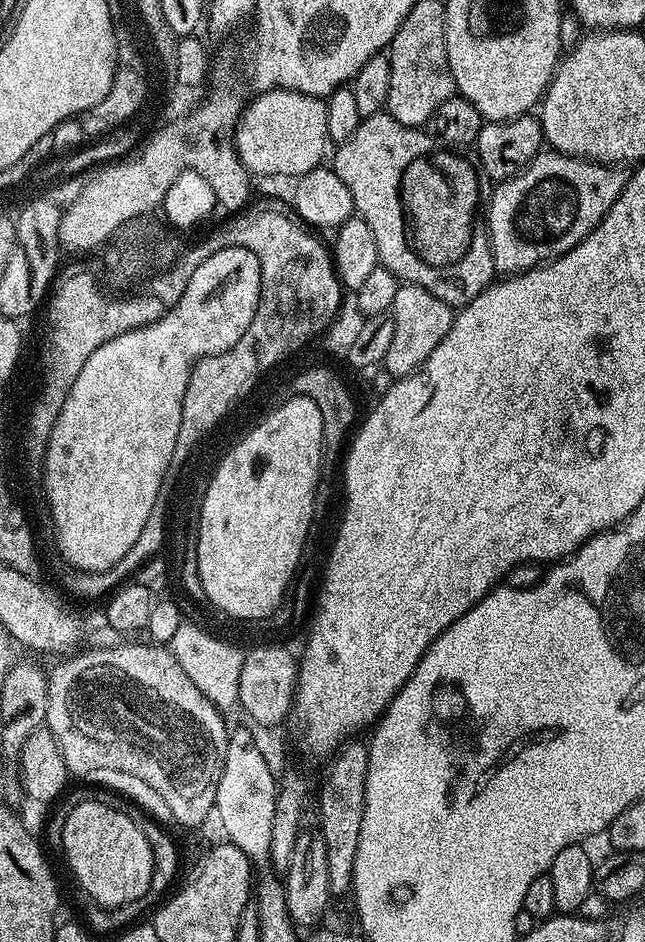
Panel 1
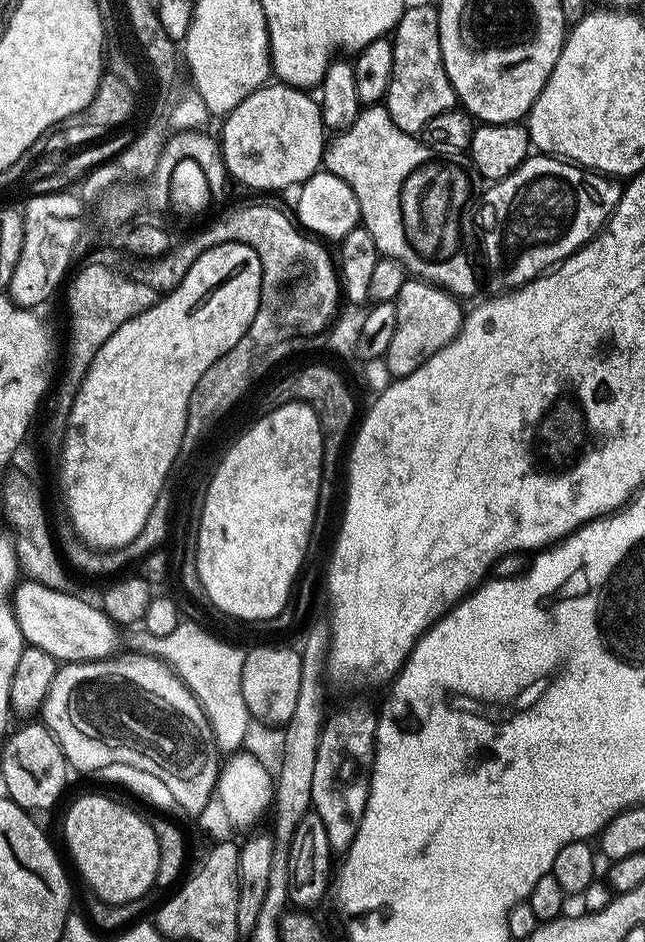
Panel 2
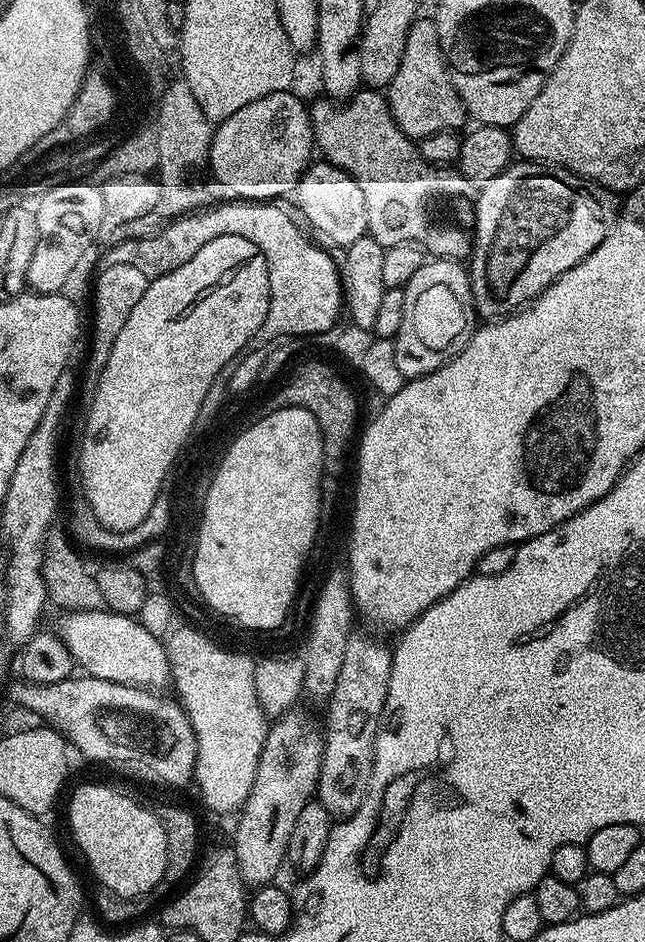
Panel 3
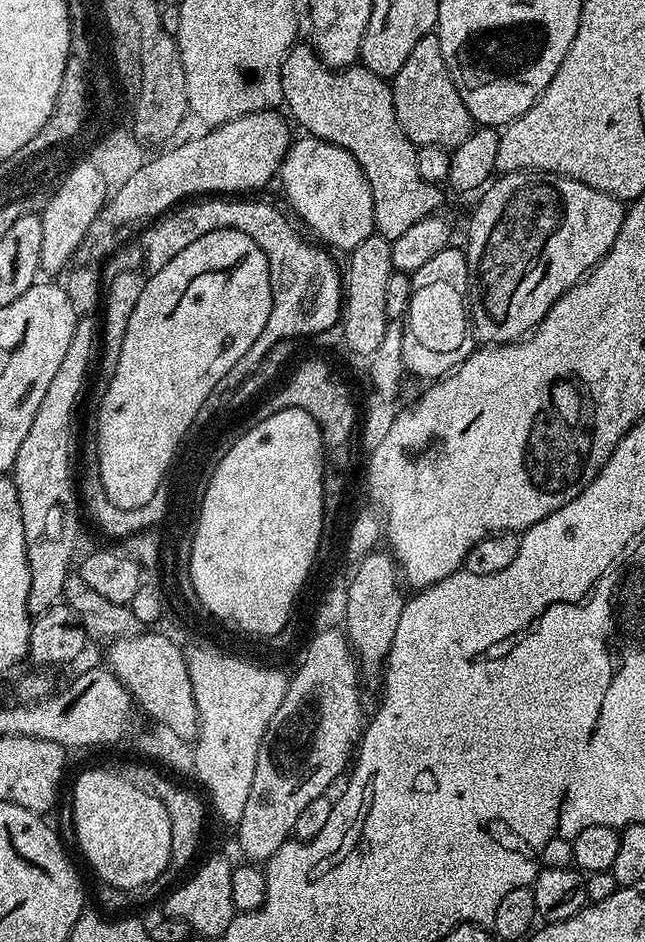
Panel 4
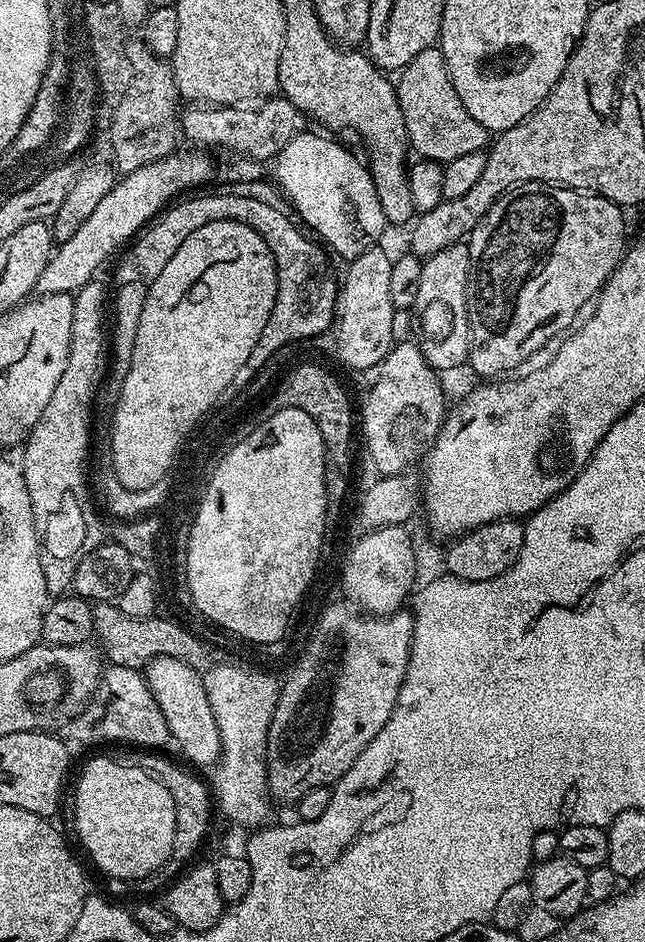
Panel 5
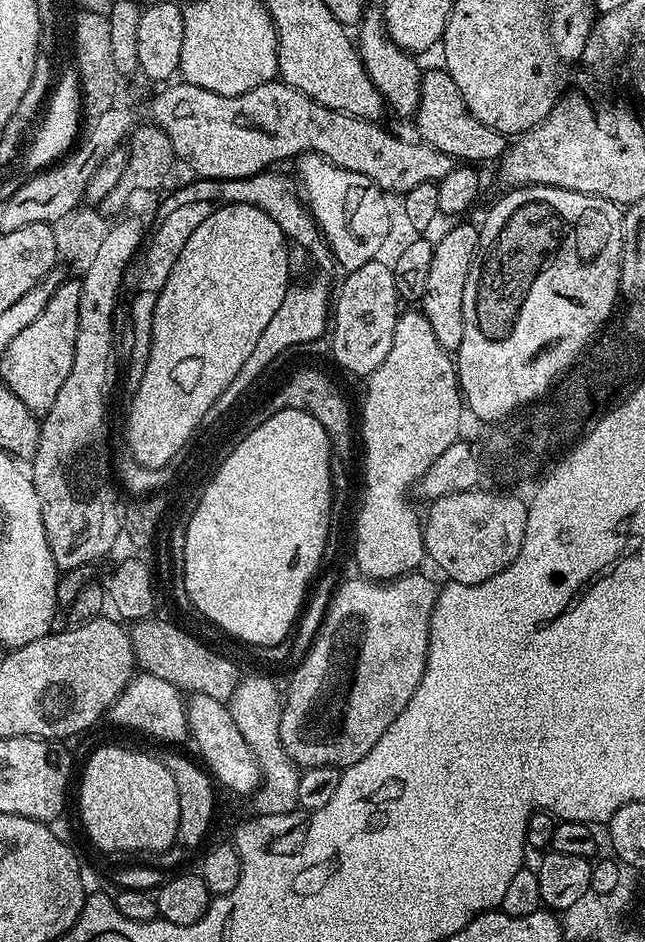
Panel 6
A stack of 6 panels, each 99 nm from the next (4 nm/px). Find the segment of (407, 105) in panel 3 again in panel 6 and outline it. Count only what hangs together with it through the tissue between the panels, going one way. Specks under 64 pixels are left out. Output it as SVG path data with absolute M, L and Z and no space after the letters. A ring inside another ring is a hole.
M440 66L432 68L420 77L420 97L414 113L416 120L415 135L434 150L442 150L442 154L450 154L458 162L476 162L472 160L499 161L506 147L506 136L486 126L466 106L462 94L454 78ZM420 135L420 136L419 136Z

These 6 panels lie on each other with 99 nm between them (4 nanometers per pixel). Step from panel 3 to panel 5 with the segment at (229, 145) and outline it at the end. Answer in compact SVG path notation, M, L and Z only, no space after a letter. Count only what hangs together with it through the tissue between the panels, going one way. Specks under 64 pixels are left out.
M175 152L150 166L123 175L111 188L109 194L98 202L97 209L90 214L82 226L67 240L61 241L49 258L45 270L39 275L35 286L37 295L50 293L76 293L89 283L98 268L120 246L125 247L153 217L159 215L184 190L204 183L212 174L212 164L202 152Z

